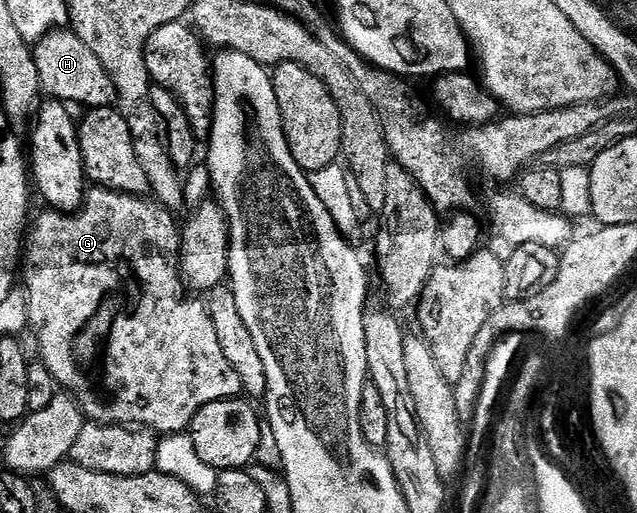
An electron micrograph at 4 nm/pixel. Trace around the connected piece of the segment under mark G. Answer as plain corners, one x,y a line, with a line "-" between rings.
91,188
83,199
82,210
74,214
61,214
57,210
48,209
46,213
36,222
34,219
25,238
25,265
21,274
22,277
27,277
25,291
30,325
39,333
38,357
47,365
49,372
53,372
60,387
74,395
90,421
115,426
134,424
139,428
150,428
159,436
182,434
190,427
193,416
197,416
197,412
205,408
205,404
237,398
243,394
241,376
237,376
237,368
233,368
233,364
225,360
225,352
221,352
221,343
217,340
217,331
213,329
213,320
206,301
199,296
187,298
189,290
177,261
181,250
181,226
180,223
175,223
176,215
172,211
166,210
147,196
122,194
120,190

